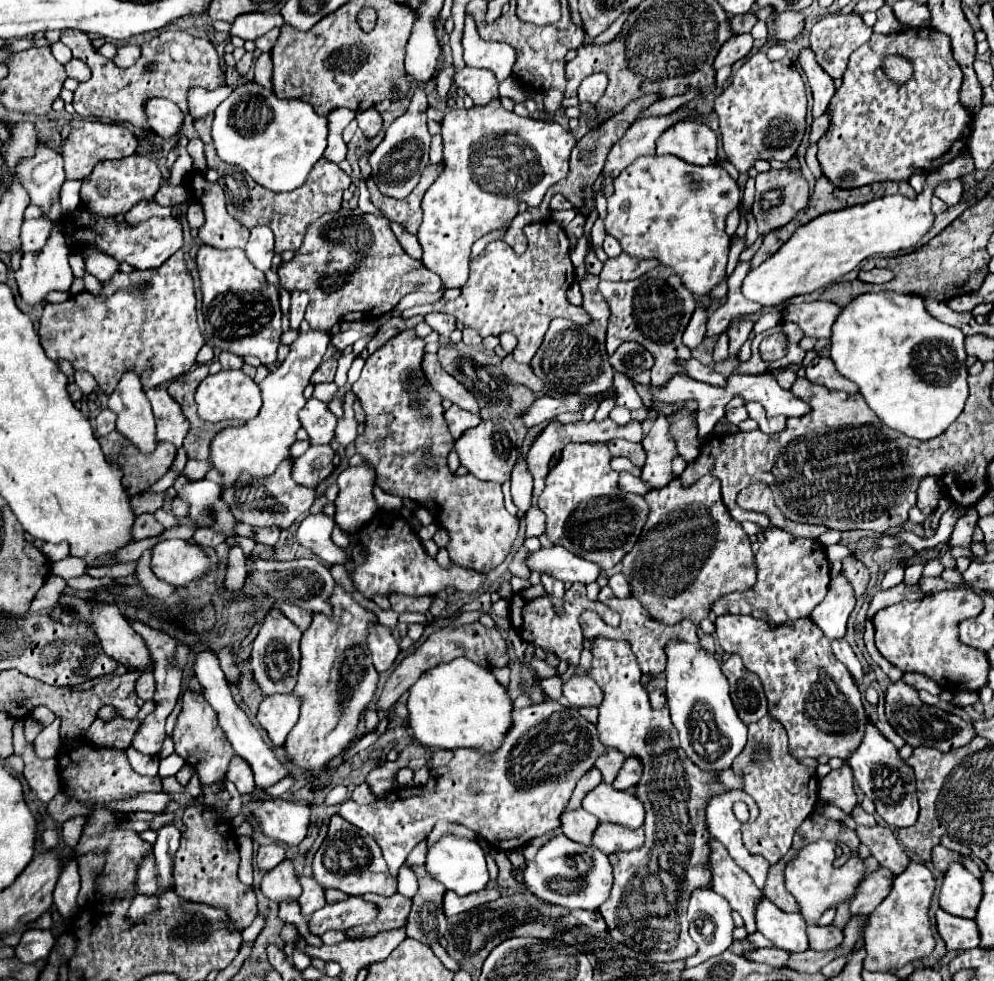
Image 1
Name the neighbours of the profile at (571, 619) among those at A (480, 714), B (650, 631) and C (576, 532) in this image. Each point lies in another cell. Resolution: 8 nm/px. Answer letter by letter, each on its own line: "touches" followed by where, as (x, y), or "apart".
A: apart
B: touches (611, 609)
C: apart

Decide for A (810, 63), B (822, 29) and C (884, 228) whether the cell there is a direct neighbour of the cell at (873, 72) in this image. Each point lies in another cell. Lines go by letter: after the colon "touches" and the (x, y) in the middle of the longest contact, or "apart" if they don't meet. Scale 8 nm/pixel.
A: touches (830, 100)
B: touches (853, 52)
C: touches (949, 162)

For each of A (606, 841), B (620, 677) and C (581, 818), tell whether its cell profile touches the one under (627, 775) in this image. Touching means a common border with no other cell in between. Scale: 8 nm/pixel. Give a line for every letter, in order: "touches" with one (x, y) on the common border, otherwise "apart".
A: apart
B: touches (642, 766)
C: apart

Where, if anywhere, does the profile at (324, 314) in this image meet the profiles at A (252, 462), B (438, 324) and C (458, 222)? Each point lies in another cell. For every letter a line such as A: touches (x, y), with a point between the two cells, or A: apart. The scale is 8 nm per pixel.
A: touches (319, 330)
B: apart
C: touches (434, 272)

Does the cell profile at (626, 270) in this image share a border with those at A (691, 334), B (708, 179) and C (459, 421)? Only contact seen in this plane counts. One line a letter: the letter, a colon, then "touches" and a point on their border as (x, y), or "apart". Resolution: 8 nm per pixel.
A: apart
B: touches (641, 258)
C: apart

